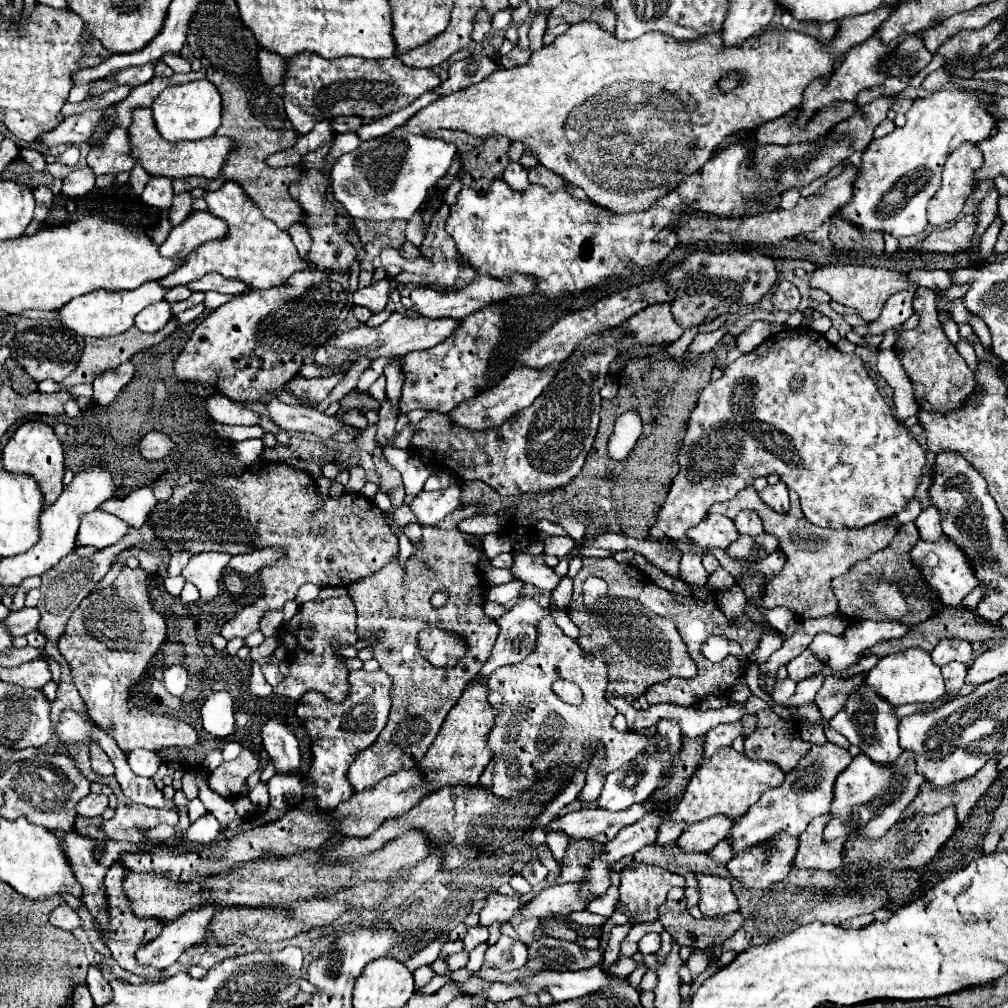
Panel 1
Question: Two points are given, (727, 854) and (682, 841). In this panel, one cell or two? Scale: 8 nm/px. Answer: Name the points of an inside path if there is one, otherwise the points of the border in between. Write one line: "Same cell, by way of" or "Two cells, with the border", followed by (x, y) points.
Two cells, with the border (708, 853), (718, 843), (727, 839)

